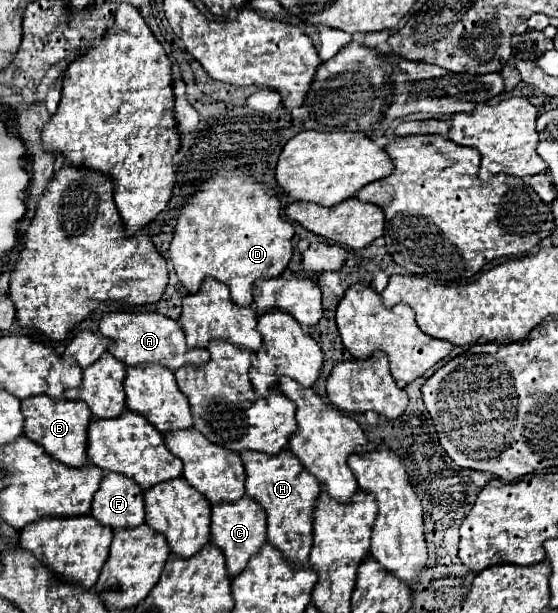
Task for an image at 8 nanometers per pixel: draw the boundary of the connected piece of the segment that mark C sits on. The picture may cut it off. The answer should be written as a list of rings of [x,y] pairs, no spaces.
[[[244,495],[234,503],[212,505],[212,543],[222,547],[226,557],[226,569],[232,577],[246,567],[248,559],[260,549],[264,541],[266,541],[266,513],[264,507],[250,495]]]

